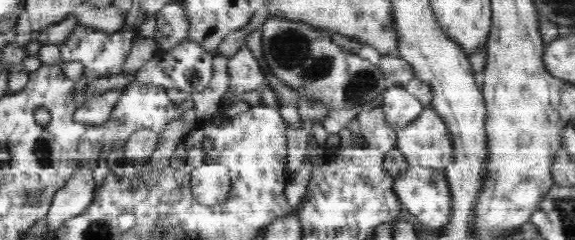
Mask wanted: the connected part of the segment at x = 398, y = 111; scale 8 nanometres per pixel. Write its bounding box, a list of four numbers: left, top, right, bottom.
[382,85,426,131]

